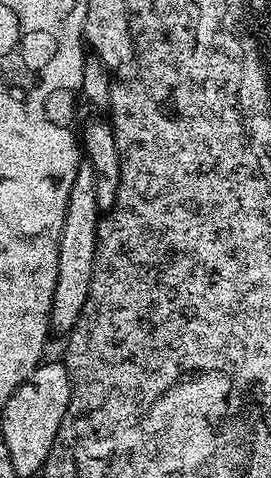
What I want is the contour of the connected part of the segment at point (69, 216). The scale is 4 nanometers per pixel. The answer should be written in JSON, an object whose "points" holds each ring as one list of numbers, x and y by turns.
{"points":[[82,159,71,184,71,194,65,207,63,230,59,234,59,262,55,274,55,294,51,294,50,329,67,334,79,322,83,306,87,306,87,294,91,294,91,278,95,270,97,253,97,227,101,224,103,209,97,204,95,194,95,170,89,159]]}

